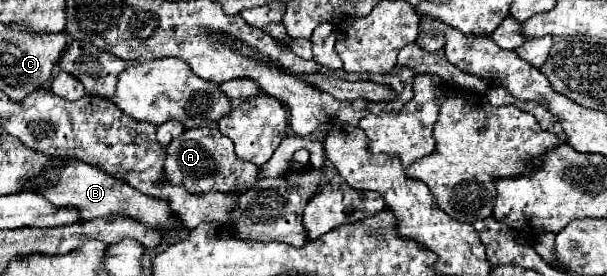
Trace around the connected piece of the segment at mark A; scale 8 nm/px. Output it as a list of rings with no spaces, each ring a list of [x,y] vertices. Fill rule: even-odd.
[[[212,124],[210,128],[194,128],[186,130],[182,136],[166,146],[166,160],[164,160],[164,182],[184,186],[188,192],[230,192],[238,188],[242,194],[248,188],[254,188],[260,180],[260,166],[248,164],[234,154],[234,144],[230,138],[218,132],[218,126]]]

